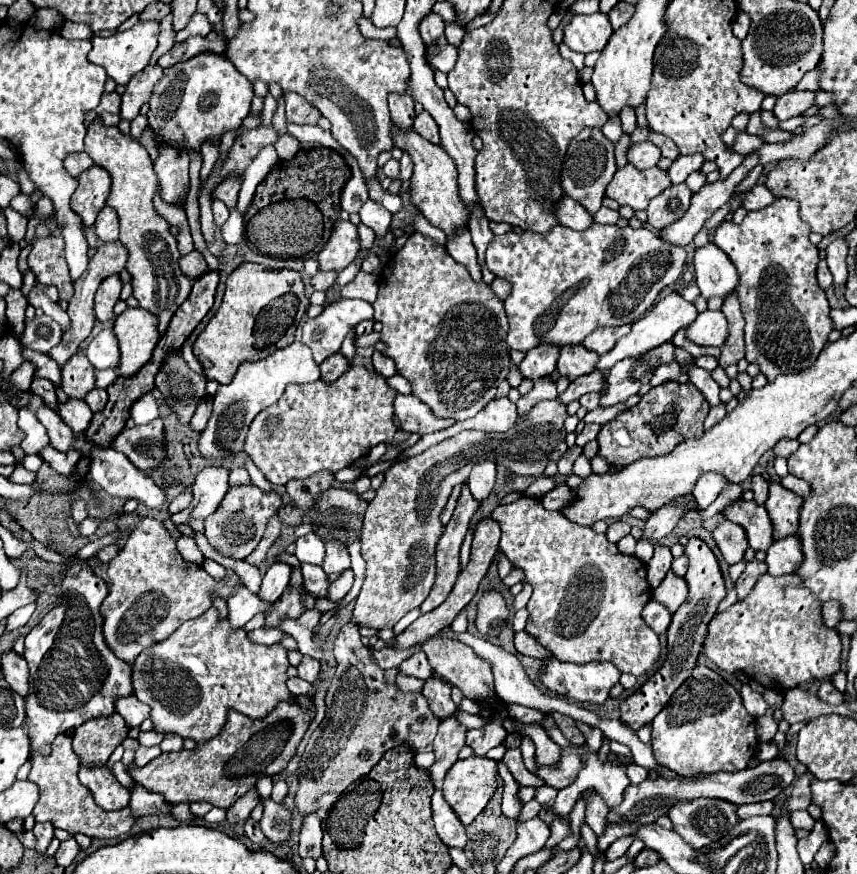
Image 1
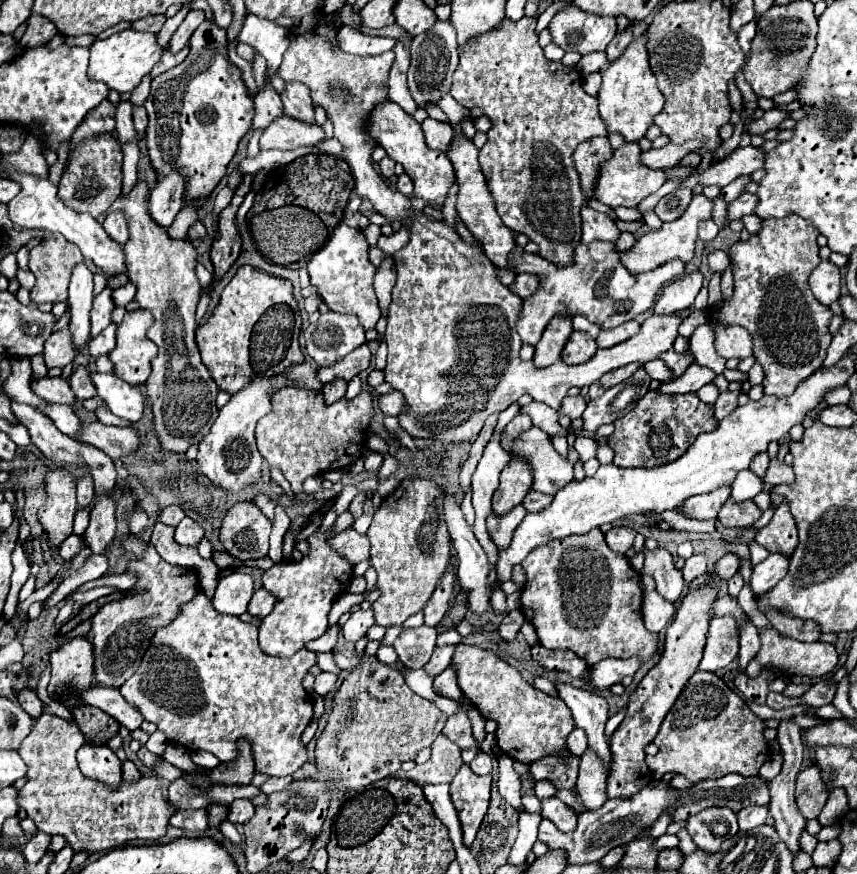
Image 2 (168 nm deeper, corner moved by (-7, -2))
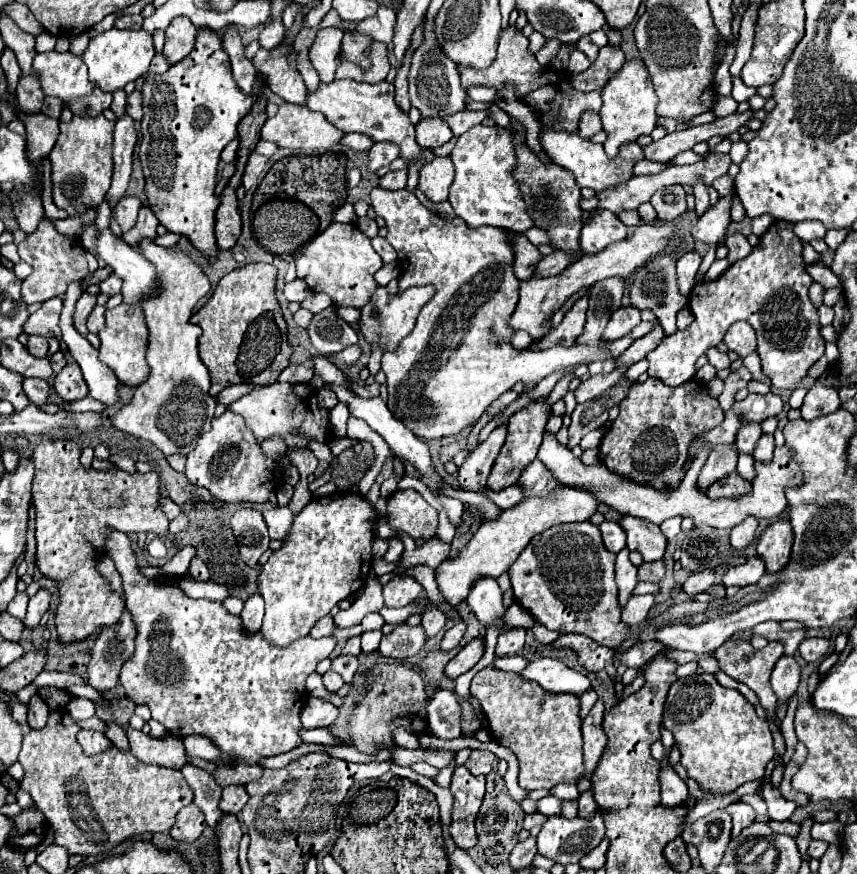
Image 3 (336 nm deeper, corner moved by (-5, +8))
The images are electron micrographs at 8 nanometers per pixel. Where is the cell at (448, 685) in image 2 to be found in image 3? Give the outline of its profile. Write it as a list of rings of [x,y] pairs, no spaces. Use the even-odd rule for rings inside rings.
[[[472,640],[470,644],[466,644],[444,668],[444,674],[452,680],[456,680],[460,674],[468,672],[484,654],[484,642],[482,640]]]

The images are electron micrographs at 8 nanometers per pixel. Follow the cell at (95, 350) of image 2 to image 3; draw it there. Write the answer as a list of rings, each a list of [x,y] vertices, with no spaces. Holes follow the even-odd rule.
[[[96,306],[94,310],[92,310],[92,314],[90,314],[90,318],[88,318],[88,332],[92,332],[92,334],[98,334],[102,328],[104,328],[104,312],[106,312],[106,308],[104,306]]]

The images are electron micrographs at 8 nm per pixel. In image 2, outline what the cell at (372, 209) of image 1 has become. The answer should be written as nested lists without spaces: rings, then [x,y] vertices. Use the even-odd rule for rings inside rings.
[[[386,256],[382,266],[378,266],[378,272],[376,272],[376,278],[374,278],[374,288],[376,288],[376,296],[378,296],[378,305],[382,316],[388,314],[390,292],[392,292],[394,282],[396,282],[396,268],[394,268],[392,258]]]

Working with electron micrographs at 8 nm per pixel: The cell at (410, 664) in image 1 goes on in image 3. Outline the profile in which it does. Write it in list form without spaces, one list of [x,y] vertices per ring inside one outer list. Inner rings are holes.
[[[458,622],[458,624],[452,626],[450,630],[446,630],[446,634],[444,634],[442,642],[440,642],[440,648],[442,648],[444,652],[456,648],[458,642],[460,642],[460,638],[464,636],[464,632],[466,632],[466,624],[464,624],[464,622]]]

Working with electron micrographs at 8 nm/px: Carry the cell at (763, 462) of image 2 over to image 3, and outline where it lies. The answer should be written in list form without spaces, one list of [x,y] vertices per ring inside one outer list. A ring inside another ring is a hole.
[[[748,424],[748,426],[742,426],[740,428],[740,434],[736,436],[736,448],[738,452],[744,452],[744,454],[752,454],[758,440],[762,436],[762,430],[758,424]]]

